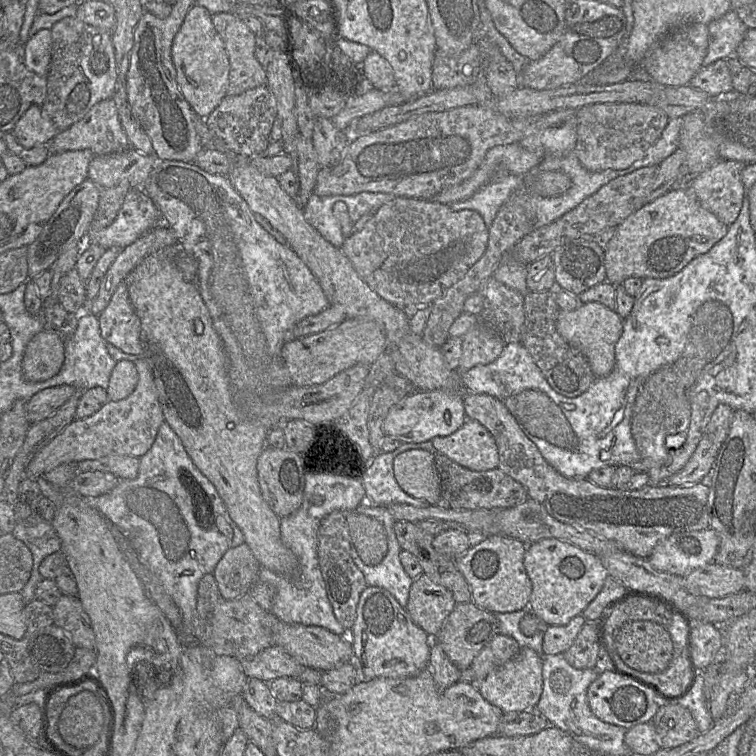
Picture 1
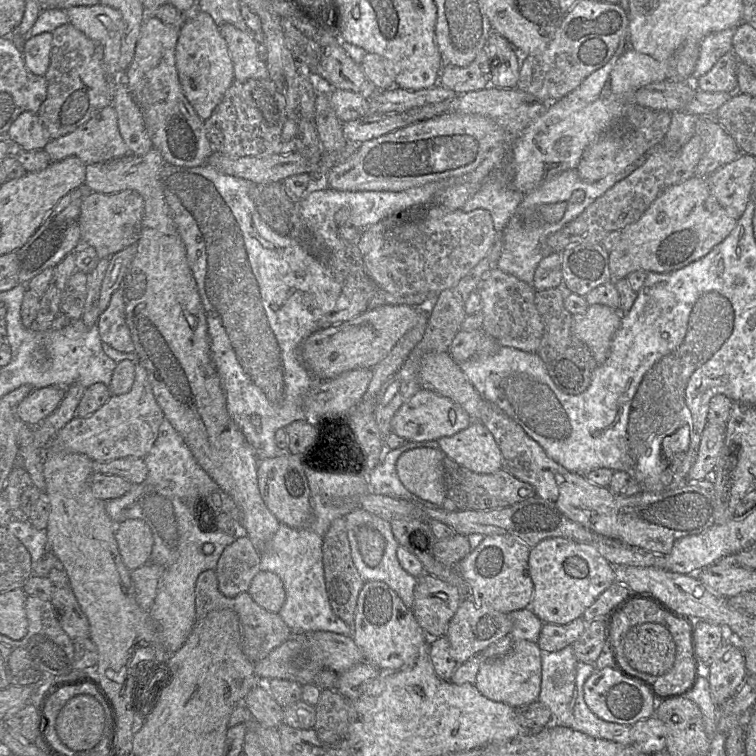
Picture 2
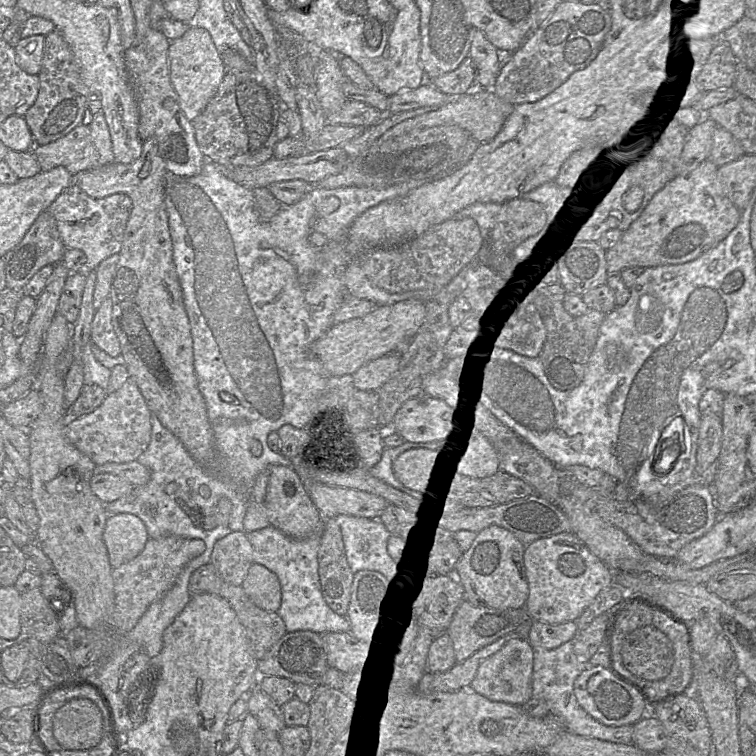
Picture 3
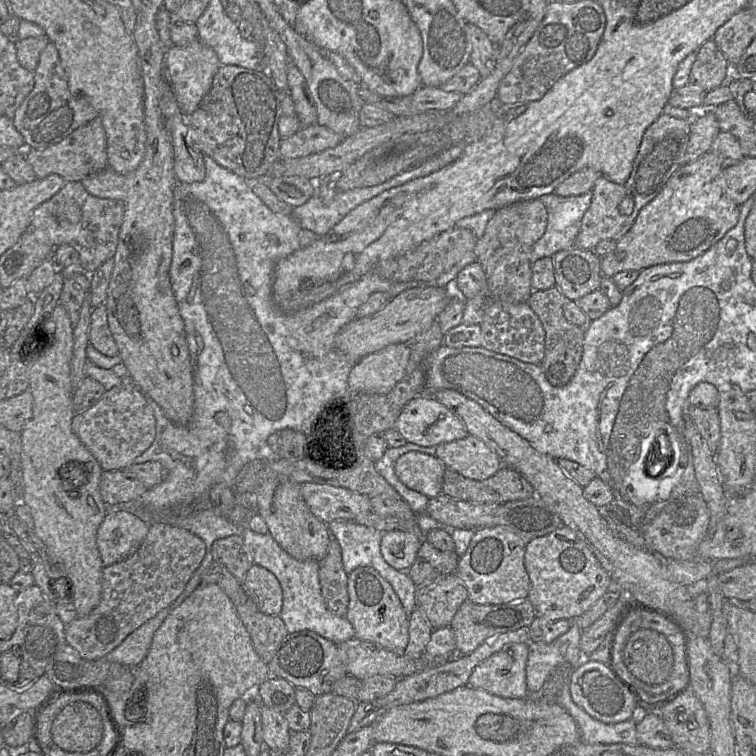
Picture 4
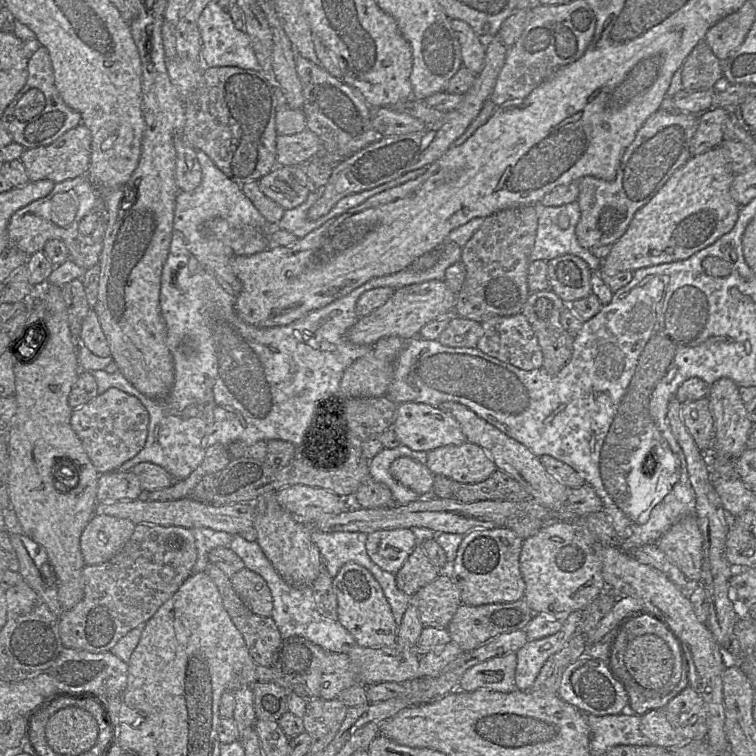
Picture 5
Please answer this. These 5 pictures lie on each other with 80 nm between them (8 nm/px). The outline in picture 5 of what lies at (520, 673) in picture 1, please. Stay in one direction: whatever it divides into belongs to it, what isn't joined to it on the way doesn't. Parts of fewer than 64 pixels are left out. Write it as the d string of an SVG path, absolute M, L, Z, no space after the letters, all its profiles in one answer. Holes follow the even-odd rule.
M516 652L491 658L468 669L459 682L458 690L473 692L488 689L501 693L513 692L517 690L516 666Z

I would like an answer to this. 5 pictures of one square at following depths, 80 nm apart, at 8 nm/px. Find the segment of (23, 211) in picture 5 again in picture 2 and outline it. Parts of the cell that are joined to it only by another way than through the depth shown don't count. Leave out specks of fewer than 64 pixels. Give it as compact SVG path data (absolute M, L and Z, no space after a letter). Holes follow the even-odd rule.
M127 189L113 194L88 191L79 216L81 241L95 248L98 257L110 258L129 245L136 243L142 229L144 201L135 190Z

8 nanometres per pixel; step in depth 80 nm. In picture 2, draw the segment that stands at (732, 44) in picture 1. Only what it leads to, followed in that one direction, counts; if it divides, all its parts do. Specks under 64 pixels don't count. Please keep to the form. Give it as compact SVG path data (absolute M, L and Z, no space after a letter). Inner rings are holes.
M729 28L712 33L700 41L699 56L692 73L693 79L698 79L708 72L720 57L732 50L734 32L734 28Z

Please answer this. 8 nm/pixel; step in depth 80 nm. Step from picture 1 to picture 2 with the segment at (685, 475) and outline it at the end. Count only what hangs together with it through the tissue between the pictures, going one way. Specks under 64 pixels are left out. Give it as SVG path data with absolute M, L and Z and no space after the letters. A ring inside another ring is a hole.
M707 422L700 439L697 457L691 466L686 481L703 480L712 472L723 447L725 427Z

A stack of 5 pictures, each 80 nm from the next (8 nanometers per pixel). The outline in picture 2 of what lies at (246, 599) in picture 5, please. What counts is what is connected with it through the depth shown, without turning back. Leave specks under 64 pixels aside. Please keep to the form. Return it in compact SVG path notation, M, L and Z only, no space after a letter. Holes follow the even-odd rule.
M259 570L246 593L259 607L271 613L278 613L284 602L281 580L269 571Z

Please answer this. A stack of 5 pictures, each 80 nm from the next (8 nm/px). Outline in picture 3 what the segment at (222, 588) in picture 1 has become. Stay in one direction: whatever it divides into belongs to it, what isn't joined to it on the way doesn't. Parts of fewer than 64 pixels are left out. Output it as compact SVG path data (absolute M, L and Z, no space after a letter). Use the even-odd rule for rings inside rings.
M231 532L213 547L211 563L221 578L232 585L241 586L253 562L253 547L246 533Z

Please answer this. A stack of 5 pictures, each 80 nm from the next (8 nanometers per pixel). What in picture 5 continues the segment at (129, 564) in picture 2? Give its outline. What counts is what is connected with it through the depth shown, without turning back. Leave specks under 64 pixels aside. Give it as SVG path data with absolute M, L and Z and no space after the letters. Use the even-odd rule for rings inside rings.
M95 515L80 537L86 565L102 564L113 558L131 538L136 524L125 518Z

